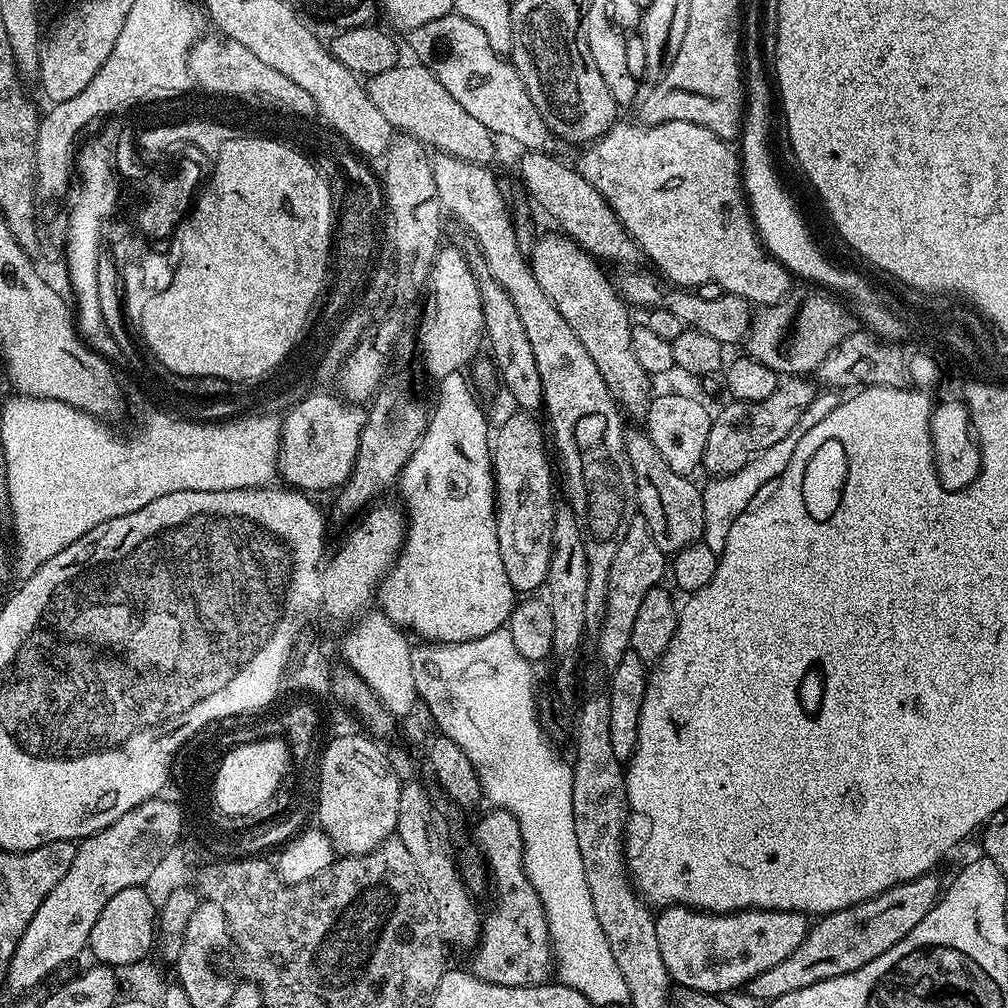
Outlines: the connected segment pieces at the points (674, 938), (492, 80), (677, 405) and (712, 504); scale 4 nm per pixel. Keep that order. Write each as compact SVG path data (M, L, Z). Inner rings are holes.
M673 904L667 908L659 909L656 916L658 950L662 954L662 962L666 962L666 970L672 978L673 985L713 994L728 994L724 992L732 992L735 988L743 989L755 976L762 974L762 970L770 970L770 966L778 966L778 962L782 962L782 958L786 958L790 954L794 954L794 950L798 950L802 938L806 938L809 927L809 917L803 912L771 912L765 908L749 908L743 912L701 912L694 908L687 908L684 904Z
M451 12L436 18L433 22L426 23L424 26L413 28L407 33L406 40L416 54L415 59L425 68L431 70L442 86L449 91L450 96L456 102L461 103L461 107L465 108L469 115L473 115L478 122L481 122L482 126L490 129L494 136L504 136L516 144L521 144L521 149L529 152L553 151L553 134L546 126L542 114L538 114L538 106L534 106L534 102L516 68L513 67L511 61L497 55L491 49L486 34L474 25L474 22Z
M668 392L665 396L653 395L648 401L648 413L642 417L642 424L650 442L658 446L658 454L662 454L666 466L678 474L691 477L692 471L704 463L706 438L710 434L712 418L713 413L708 412L702 401L692 396L683 396L680 392Z
M790 431L786 434L786 438L782 438L782 442L774 442L774 446L770 446L770 450L759 452L749 464L742 466L742 470L738 470L729 476L718 476L709 479L707 481L709 484L703 485L702 518L704 519L704 535L702 542L706 546L710 546L710 550L714 550L718 554L723 550L726 546L726 538L730 535L730 526L734 526L734 522L743 512L752 507L754 501L759 497L756 495L764 487L767 489L773 481L779 478L786 470L786 466L790 466L790 454L794 454L794 446L798 446L799 441L799 435L795 431Z

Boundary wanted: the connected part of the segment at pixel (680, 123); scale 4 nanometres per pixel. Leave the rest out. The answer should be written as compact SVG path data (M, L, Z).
M671 120L670 122L647 126L639 122L633 122L633 124L617 122L612 125L608 133L600 136L597 140L593 140L581 152L584 153L581 154L580 161L575 161L574 167L580 171L582 178L586 178L586 182L590 182L590 186L594 186L594 190L598 190L598 194L602 194L602 198L614 210L614 214L622 222L625 230L632 235L634 242L640 247L646 260L653 264L651 267L665 281L668 279L667 283L669 285L679 286L685 290L696 290L700 284L717 283L727 295L741 296L743 300L747 300L749 305L752 306L773 304L792 291L794 287L792 273L765 248L764 242L760 239L760 234L756 230L756 221L752 218L752 210L742 183L742 160L737 149L720 136L717 136L716 133L710 131L706 126L686 122L685 120Z

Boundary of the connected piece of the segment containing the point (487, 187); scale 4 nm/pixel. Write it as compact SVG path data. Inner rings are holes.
M436 154L431 157L434 170L434 186L436 196L445 209L448 208L464 223L464 228L476 239L480 252L484 255L484 264L488 267L487 275L510 294L510 302L514 302L514 310L518 310L518 318L522 318L522 326L526 330L526 338L530 338L530 350L534 350L534 363L538 366L538 378L542 378L542 394L544 395L543 411L548 411L550 440L556 443L554 456L560 459L558 472L564 475L564 492L568 495L567 507L572 509L576 521L580 523L580 533L584 536L586 550L586 610L585 625L589 629L599 629L604 621L606 598L608 597L608 579L610 566L614 566L614 554L618 554L618 546L630 526L633 516L637 515L636 507L636 479L634 470L630 470L630 462L626 458L624 449L625 425L620 425L621 409L616 399L610 394L606 382L602 382L602 374L598 374L598 366L594 366L594 358L586 351L586 346L578 342L578 334L570 330L566 318L558 314L558 306L546 298L546 290L538 286L532 273L529 257L521 252L515 228L512 225L510 204L504 201L504 192L496 181L491 167L483 164L471 164L453 156Z

